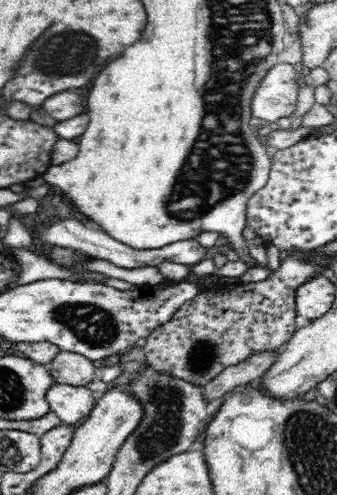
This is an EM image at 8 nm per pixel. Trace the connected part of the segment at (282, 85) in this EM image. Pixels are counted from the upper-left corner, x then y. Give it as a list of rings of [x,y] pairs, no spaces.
[[[285,62],[271,67],[252,95],[250,101],[252,118],[271,123],[291,116],[296,109],[296,97],[298,97],[296,83],[303,76],[296,67]]]

